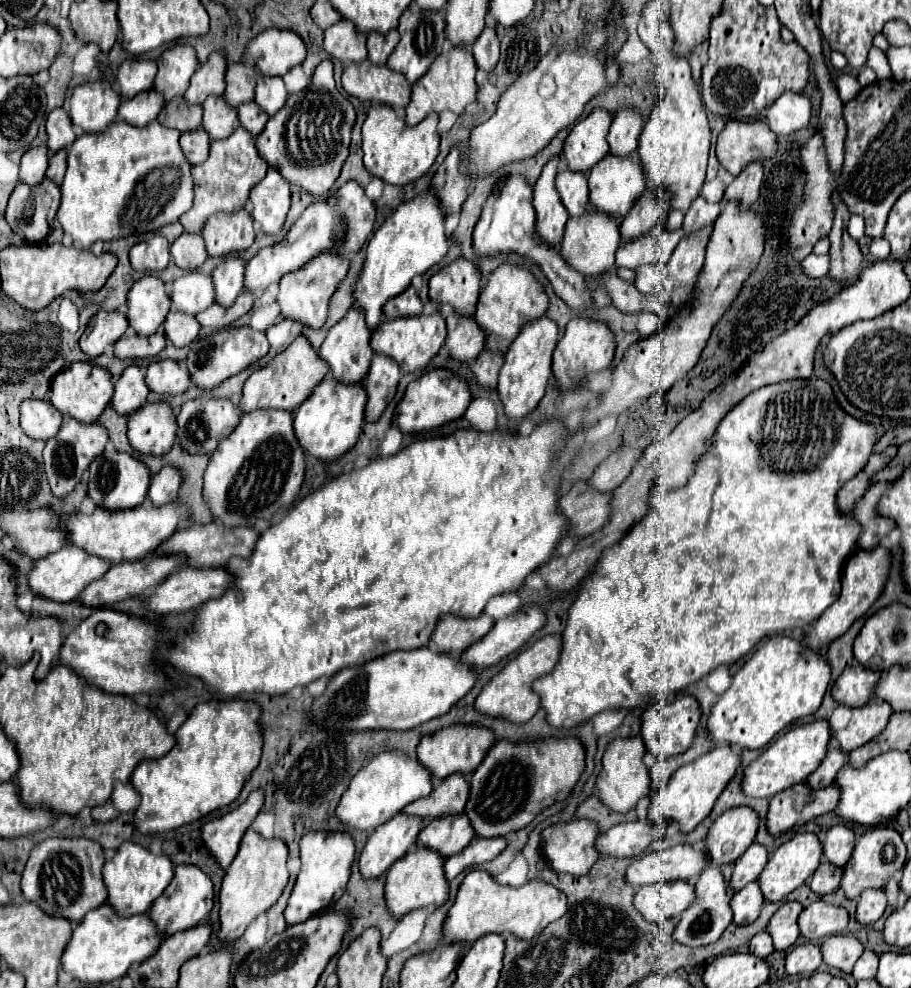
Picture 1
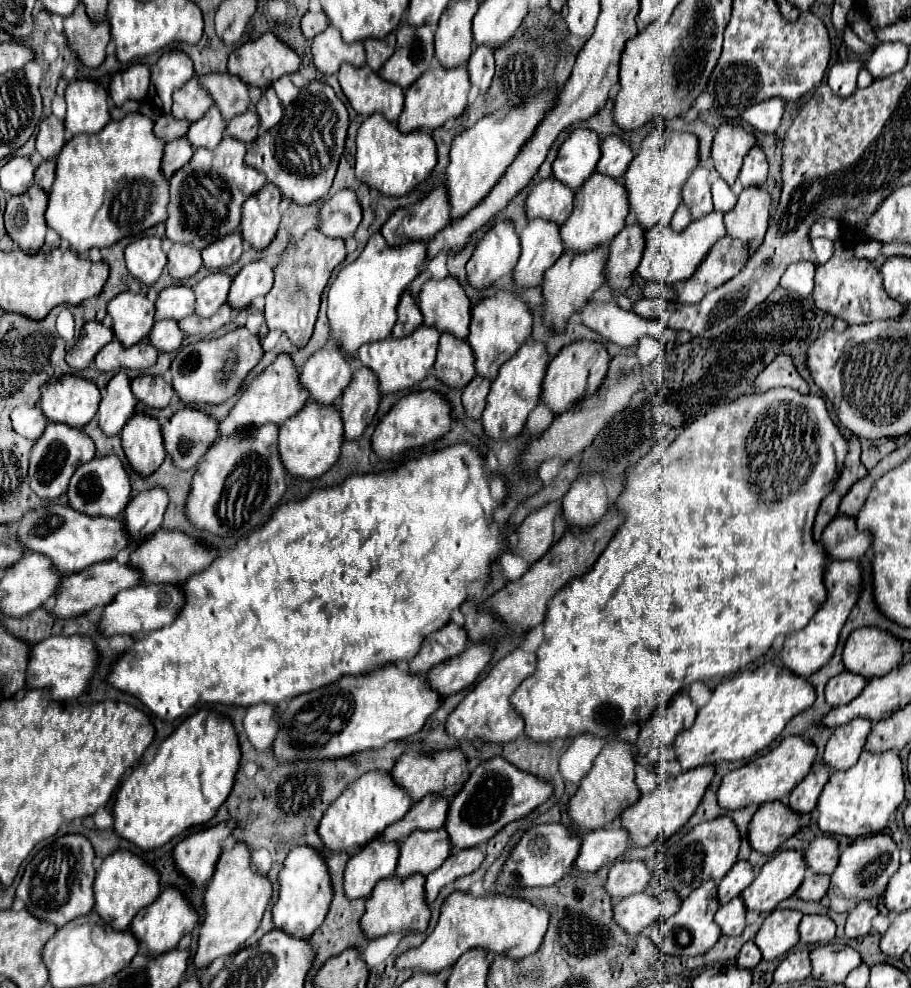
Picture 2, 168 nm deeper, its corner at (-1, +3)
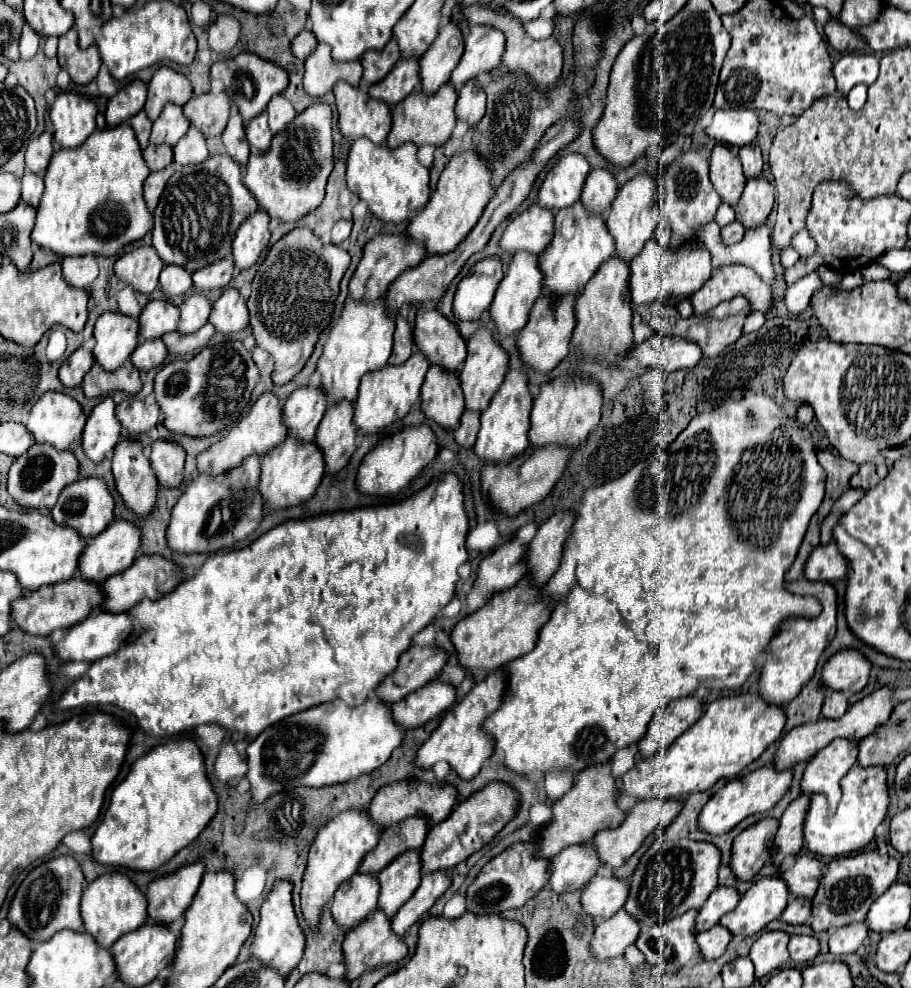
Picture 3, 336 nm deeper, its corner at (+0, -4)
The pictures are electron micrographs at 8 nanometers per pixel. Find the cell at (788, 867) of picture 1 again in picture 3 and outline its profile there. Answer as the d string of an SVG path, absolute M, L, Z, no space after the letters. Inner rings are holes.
M766 876L752 884L748 892L744 892L740 904L726 914L720 924L726 926L732 934L754 936L768 922L778 918L786 908L790 898L790 890L786 890L786 882L782 876Z

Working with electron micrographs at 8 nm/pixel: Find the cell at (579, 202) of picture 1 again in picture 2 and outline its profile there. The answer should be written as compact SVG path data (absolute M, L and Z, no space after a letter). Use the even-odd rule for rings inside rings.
M555 179L539 181L525 199L525 217L547 219L559 225L571 213L571 199L573 191L567 191L563 183L555 183Z

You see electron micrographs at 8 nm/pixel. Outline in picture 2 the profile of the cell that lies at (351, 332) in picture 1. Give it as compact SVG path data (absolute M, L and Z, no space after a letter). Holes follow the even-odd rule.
M329 341L323 351L311 355L311 359L303 365L299 381L309 391L311 401L327 407L339 399L343 387L351 381L351 375L351 363L347 363L347 359L343 359Z

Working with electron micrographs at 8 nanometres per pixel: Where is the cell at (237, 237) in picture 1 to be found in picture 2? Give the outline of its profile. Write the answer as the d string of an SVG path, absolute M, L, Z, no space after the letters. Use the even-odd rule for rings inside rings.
M239 233L227 235L227 239L219 239L219 243L211 243L207 251L201 251L203 265L209 271L223 271L233 265L243 253L243 237Z

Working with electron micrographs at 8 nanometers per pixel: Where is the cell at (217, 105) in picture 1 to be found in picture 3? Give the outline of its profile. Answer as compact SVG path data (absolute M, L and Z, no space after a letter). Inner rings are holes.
M194 126L178 140L174 146L174 162L176 164L198 164L208 158L208 148L206 148L206 138L200 134L200 130L194 130Z

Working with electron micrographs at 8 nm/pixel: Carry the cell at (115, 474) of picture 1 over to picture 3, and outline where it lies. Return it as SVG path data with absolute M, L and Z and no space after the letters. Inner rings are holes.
M80 478L62 490L56 506L52 508L52 518L62 526L66 524L76 528L84 538L94 538L114 520L114 496L102 478Z

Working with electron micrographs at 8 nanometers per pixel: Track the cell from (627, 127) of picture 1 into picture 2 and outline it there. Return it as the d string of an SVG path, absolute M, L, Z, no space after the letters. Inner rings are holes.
M607 137L601 143L601 159L597 163L597 173L607 175L615 181L621 181L629 163L633 159L633 151L631 147L621 139L621 137Z

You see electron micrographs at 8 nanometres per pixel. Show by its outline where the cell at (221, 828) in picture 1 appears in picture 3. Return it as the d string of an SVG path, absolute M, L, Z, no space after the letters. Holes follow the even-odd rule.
M204 862L182 866L172 874L156 878L148 890L148 916L162 924L172 924L176 918L184 916L194 894L198 892L204 874Z

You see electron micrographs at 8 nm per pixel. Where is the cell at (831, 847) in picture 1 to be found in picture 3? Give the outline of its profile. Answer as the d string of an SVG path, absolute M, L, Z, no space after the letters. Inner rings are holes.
M802 854L796 858L792 868L782 872L782 878L794 896L814 898L822 878L822 862L812 854Z

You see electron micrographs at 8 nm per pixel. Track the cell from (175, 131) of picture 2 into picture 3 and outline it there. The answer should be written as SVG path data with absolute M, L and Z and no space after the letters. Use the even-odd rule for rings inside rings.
M166 144L160 146L148 146L144 150L144 160L148 164L150 170L162 170L164 166L168 166L172 162L172 148Z

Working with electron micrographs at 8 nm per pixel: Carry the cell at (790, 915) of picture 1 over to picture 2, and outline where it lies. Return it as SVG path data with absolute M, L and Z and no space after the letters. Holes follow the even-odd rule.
M775 909L767 915L755 937L755 945L759 947L765 961L785 955L799 943L797 927L801 917L803 915L793 909Z

